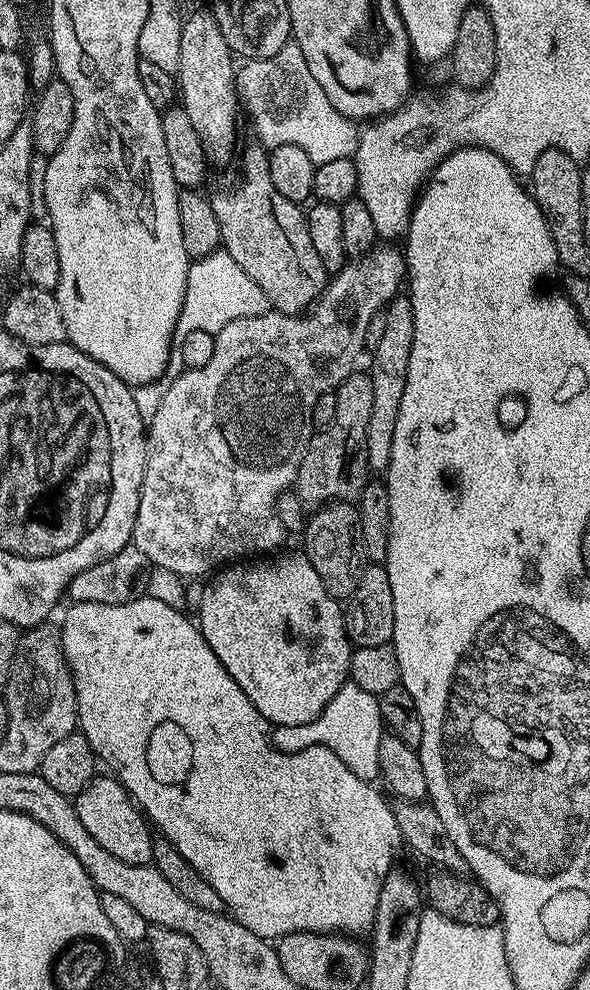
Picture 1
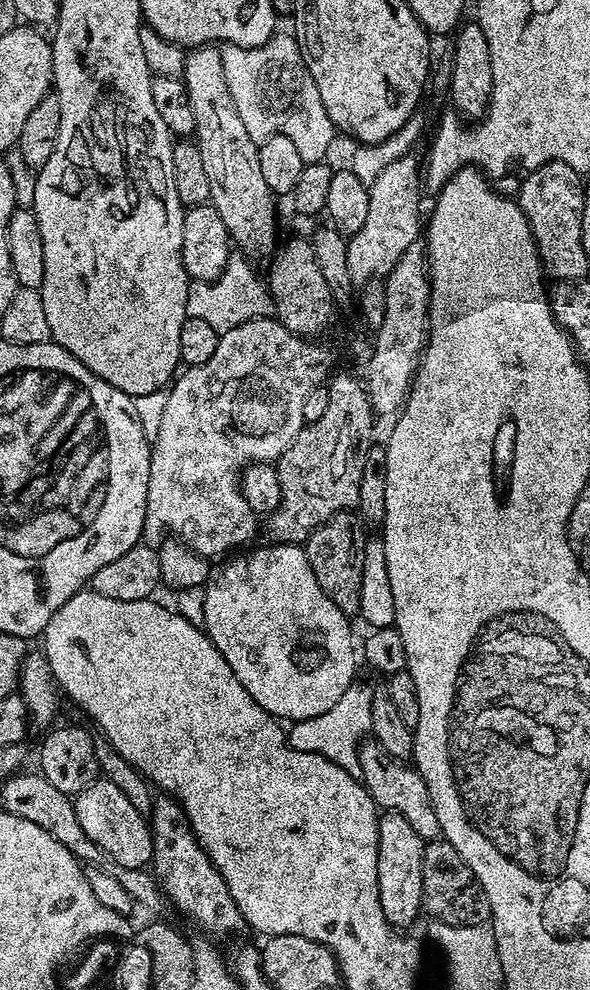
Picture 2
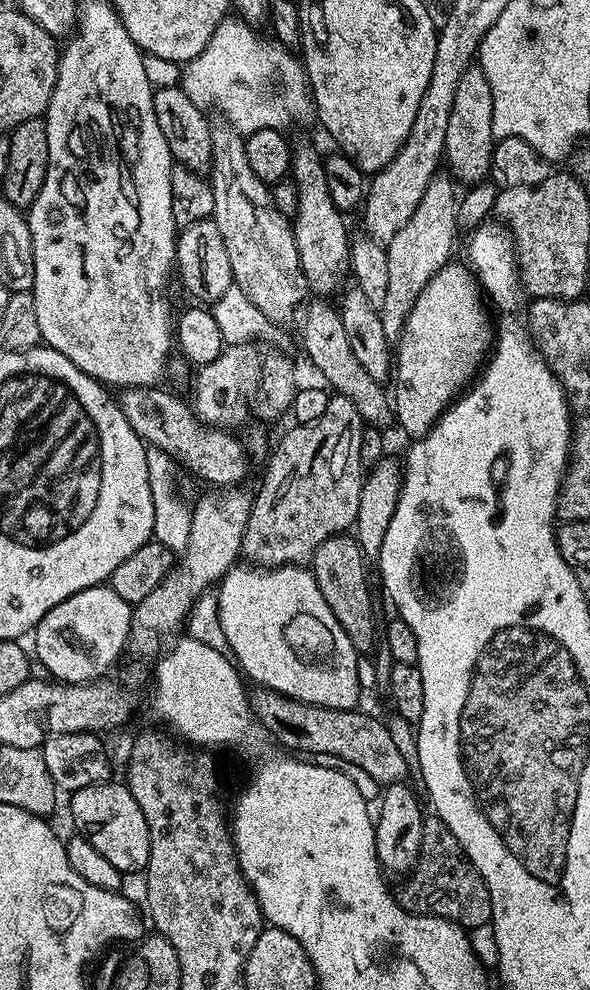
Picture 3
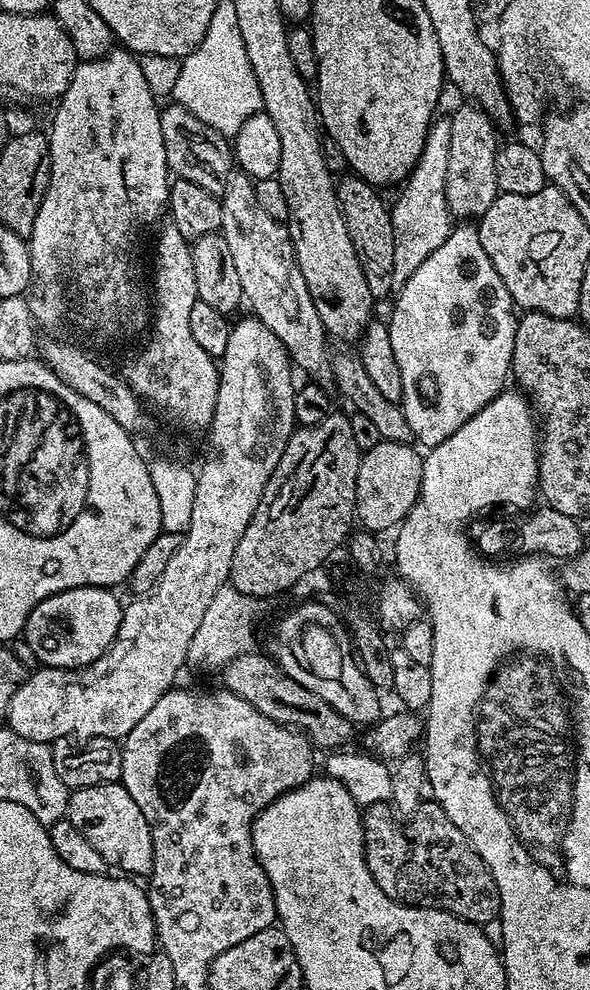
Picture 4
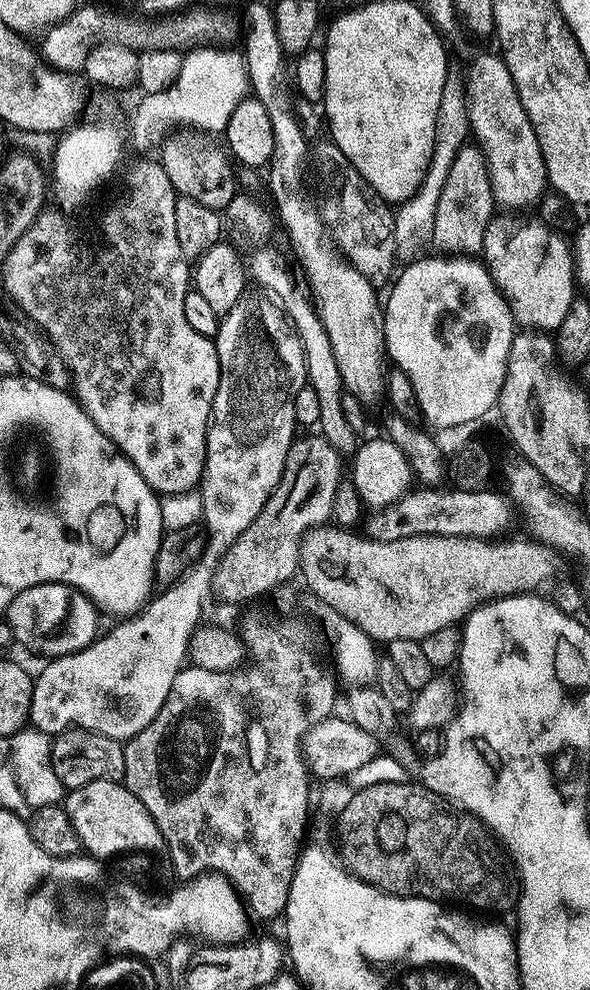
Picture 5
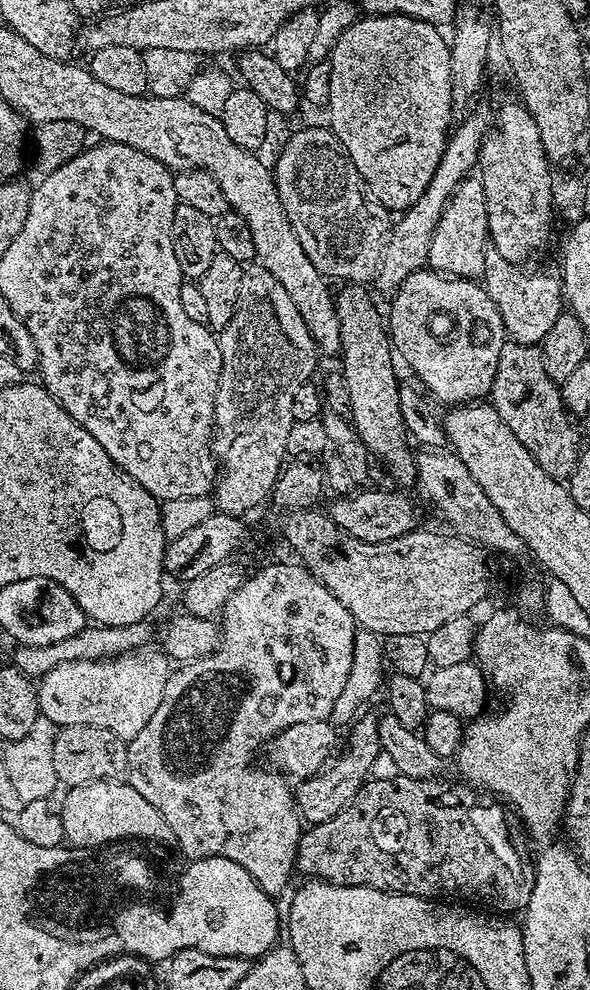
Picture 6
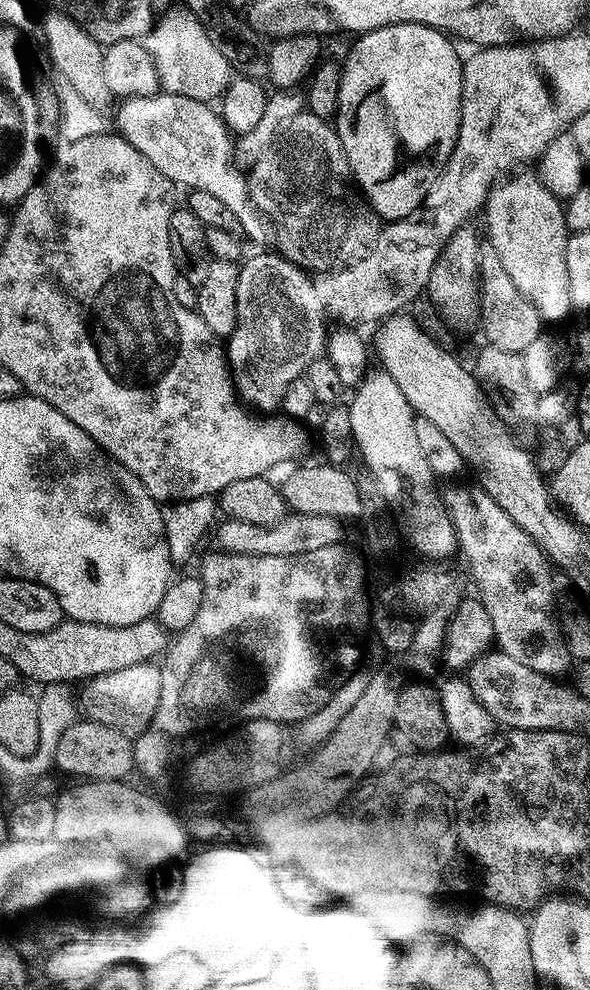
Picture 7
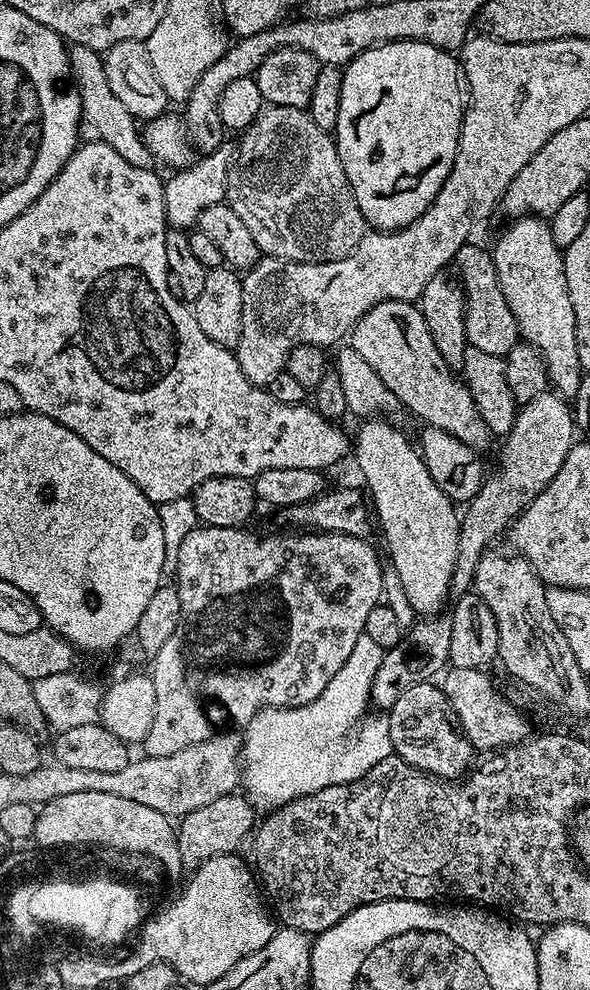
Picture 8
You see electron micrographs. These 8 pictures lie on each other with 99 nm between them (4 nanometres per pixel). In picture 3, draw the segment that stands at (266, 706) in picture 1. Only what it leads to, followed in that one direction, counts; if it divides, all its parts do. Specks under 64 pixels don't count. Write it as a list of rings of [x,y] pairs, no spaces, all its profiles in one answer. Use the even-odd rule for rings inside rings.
[[[240,562],[219,581],[217,616],[225,634],[227,651],[239,671],[253,685],[280,695],[300,700],[304,704],[330,707],[338,711],[355,709],[360,700],[360,668],[356,665],[356,647],[346,638],[346,630],[338,626],[334,610],[326,606],[322,590],[307,567],[286,564],[283,568],[266,568]]]

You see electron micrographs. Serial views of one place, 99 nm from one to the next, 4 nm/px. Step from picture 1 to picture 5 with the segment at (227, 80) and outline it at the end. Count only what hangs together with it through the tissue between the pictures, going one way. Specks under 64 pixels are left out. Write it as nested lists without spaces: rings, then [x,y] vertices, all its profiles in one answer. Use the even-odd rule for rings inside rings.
[[[262,246],[251,253],[251,260],[248,260],[249,277],[262,288],[267,297],[285,315],[285,319],[291,326],[293,333],[302,346],[304,361],[307,368],[307,385],[314,390],[318,397],[318,406],[321,407],[318,425],[319,433],[342,456],[351,455],[359,447],[360,440],[354,434],[354,430],[347,425],[346,416],[342,411],[342,396],[344,383],[341,380],[341,371],[334,359],[334,352],[331,349],[330,338],[326,335],[325,327],[317,314],[313,301],[309,295],[296,286],[296,280],[288,266],[285,256],[278,252],[273,246]]]

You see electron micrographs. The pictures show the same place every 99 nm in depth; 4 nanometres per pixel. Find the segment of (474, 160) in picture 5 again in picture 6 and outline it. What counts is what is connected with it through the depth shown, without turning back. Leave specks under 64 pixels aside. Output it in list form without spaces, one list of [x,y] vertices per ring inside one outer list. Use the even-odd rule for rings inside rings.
[[[469,178],[457,188],[434,232],[427,267],[441,276],[479,281],[484,275],[486,254],[490,250],[488,211],[484,197],[484,182]]]

